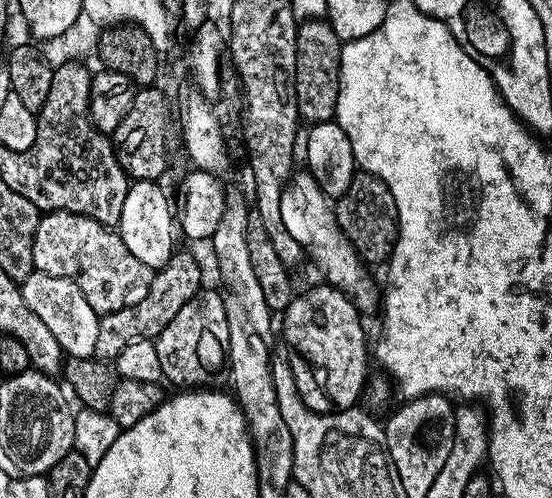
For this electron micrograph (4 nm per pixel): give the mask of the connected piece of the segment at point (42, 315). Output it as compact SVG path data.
M33 271L20 285L22 295L26 299L26 307L50 327L54 339L58 339L61 350L68 357L94 357L94 342L98 339L98 323L101 314L86 303L86 295L78 291L78 283L65 277Z

